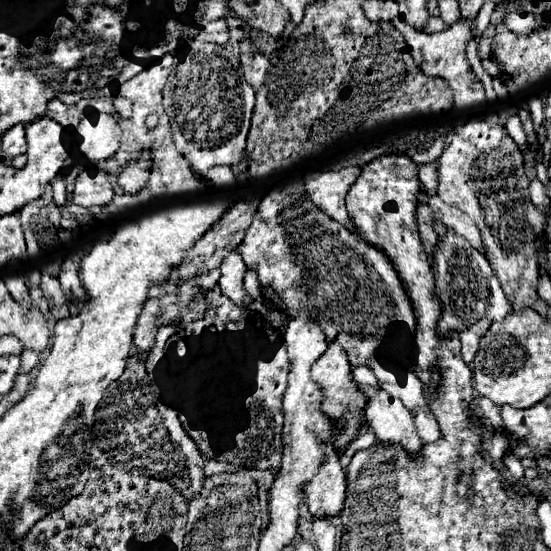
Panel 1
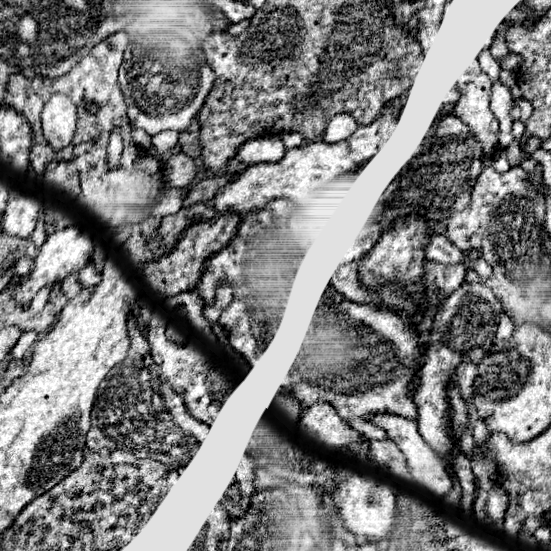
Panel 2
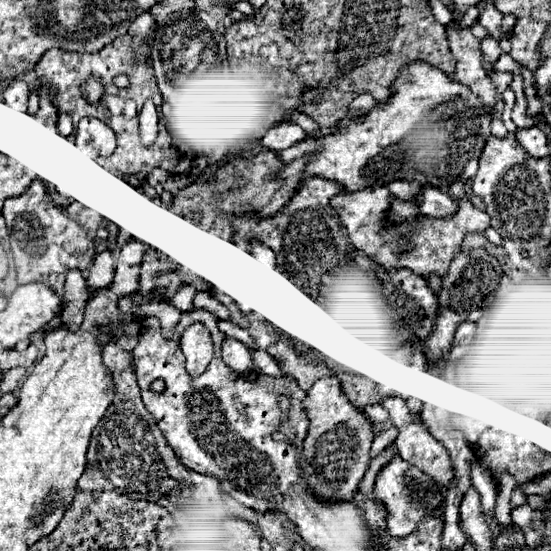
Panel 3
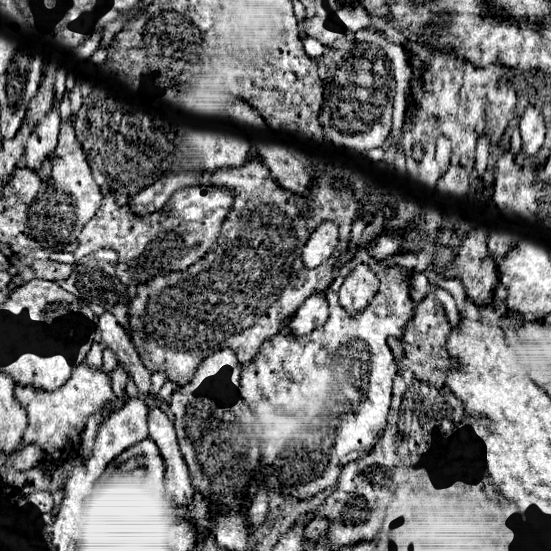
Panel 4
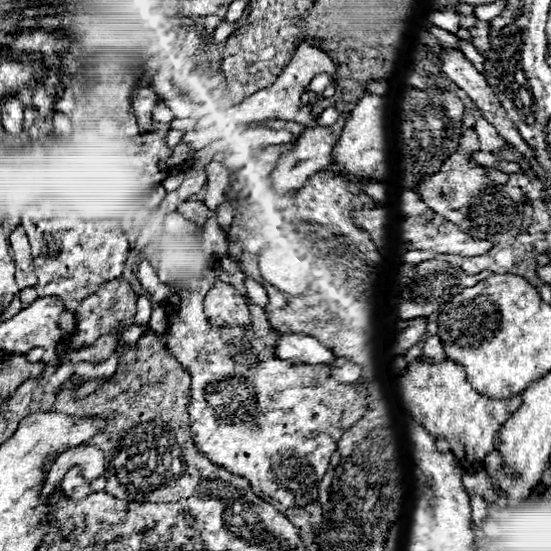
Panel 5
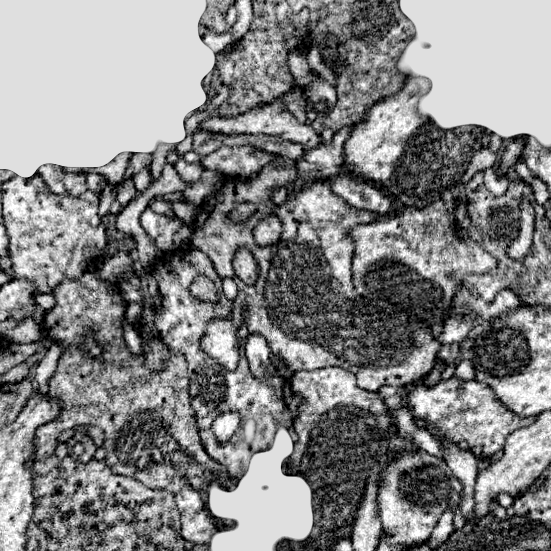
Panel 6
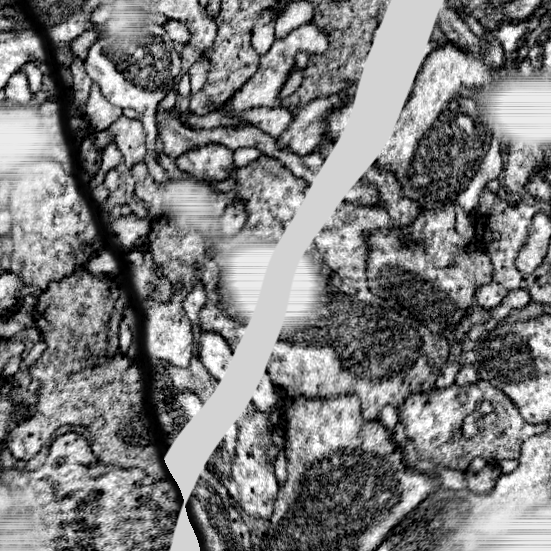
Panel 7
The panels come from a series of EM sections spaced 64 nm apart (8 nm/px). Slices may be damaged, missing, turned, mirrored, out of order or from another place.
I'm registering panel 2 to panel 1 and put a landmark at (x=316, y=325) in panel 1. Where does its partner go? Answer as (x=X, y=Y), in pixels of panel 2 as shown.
(x=299, y=388)

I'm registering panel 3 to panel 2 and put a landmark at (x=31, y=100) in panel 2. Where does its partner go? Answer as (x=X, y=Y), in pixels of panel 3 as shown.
(x=71, y=72)

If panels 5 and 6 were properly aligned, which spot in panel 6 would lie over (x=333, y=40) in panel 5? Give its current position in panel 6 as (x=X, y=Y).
(x=332, y=66)

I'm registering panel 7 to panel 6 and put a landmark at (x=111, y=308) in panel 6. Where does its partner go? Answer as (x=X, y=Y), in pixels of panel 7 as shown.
(x=108, y=295)

